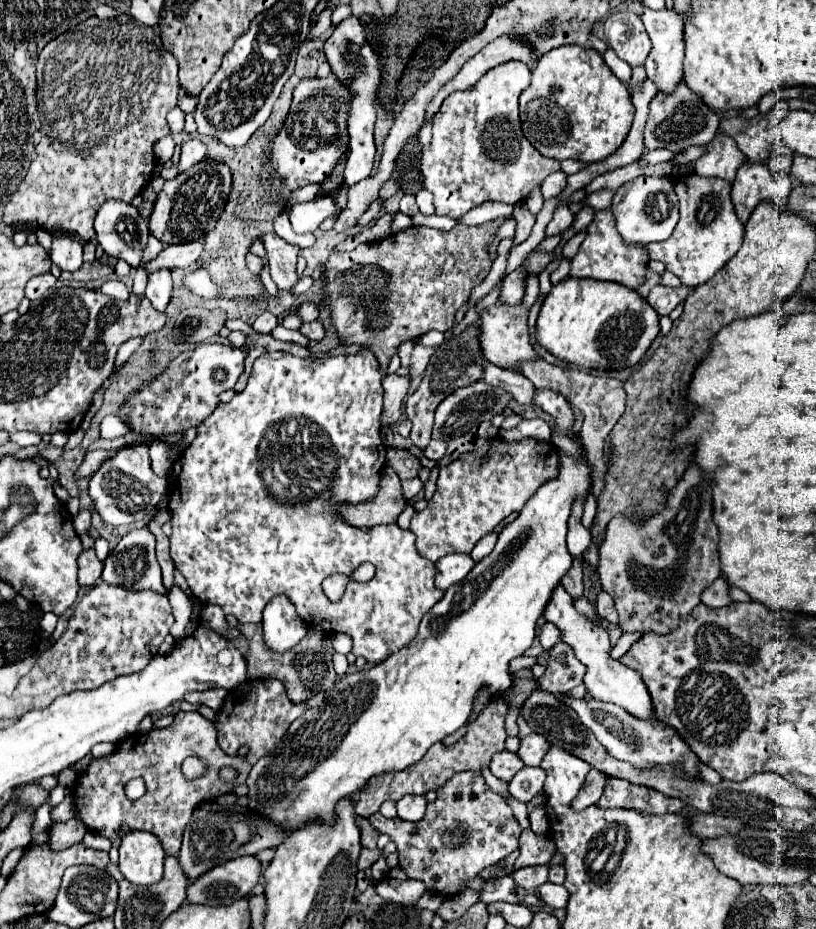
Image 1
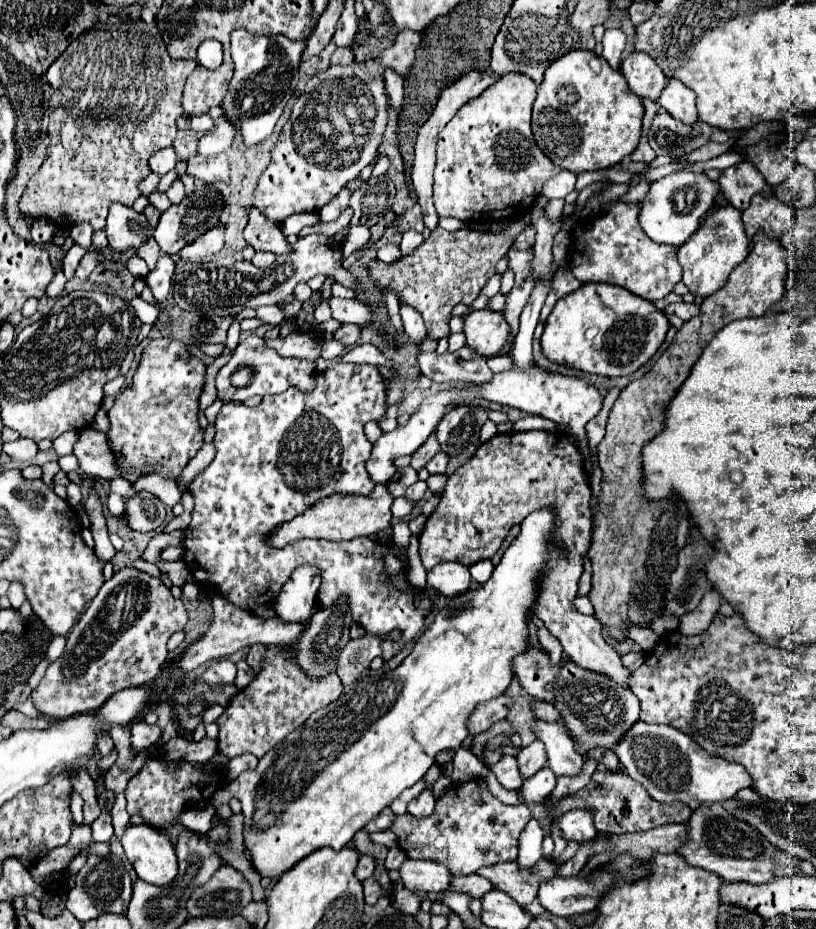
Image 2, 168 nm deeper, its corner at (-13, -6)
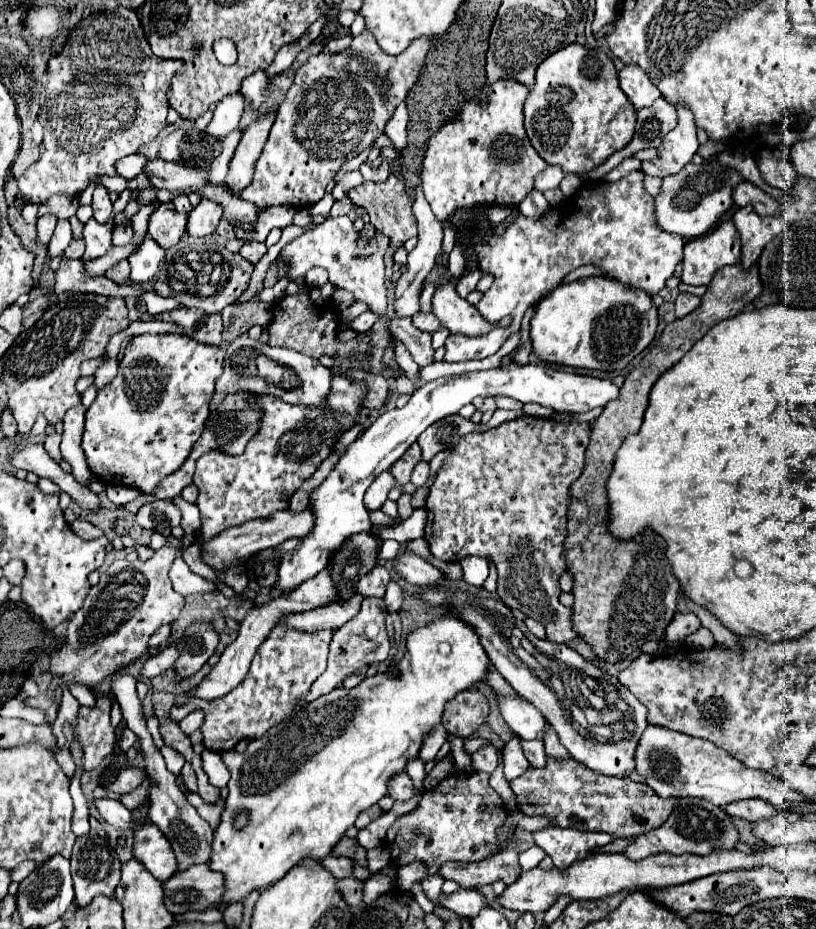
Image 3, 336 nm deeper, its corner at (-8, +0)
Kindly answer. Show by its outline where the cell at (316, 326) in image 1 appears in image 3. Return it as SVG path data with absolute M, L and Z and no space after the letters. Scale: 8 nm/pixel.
M364 312L364 314L360 314L358 318L354 318L352 328L354 328L358 334L364 334L364 332L368 332L368 330L374 326L376 320L378 320L378 316L376 316L374 312Z

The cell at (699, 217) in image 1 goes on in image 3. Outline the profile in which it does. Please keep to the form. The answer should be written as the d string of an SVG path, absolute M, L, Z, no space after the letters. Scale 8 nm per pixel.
M722 222L716 230L710 230L706 236L698 236L684 246L684 270L680 280L688 286L708 286L712 276L728 266L740 262L740 236L732 222Z

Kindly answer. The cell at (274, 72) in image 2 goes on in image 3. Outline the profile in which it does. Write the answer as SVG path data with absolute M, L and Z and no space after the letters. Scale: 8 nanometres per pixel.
M260 70L260 72L248 76L248 78L242 82L240 92L246 96L248 102L254 104L254 108L260 108L260 106L266 102L268 86L270 86L270 80L268 80L268 76Z

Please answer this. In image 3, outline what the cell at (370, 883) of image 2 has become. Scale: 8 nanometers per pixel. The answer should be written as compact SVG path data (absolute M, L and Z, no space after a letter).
M344 878L336 882L338 892L342 894L342 898L346 900L346 904L356 906L362 902L362 882L356 878Z

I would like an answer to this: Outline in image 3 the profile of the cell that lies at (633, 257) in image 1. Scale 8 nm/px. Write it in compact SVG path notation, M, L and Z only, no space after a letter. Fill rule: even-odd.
M634 170L628 176L620 178L618 182L586 182L582 184L582 188L572 194L570 198L566 198L560 206L550 208L544 216L514 216L512 222L506 226L506 230L502 234L490 234L488 238L484 236L484 232L480 232L474 224L464 226L460 230L460 240L466 246L472 246L476 256L478 256L478 268L482 272L488 272L494 276L494 284L490 286L488 292L484 292L482 300L476 304L478 312L482 314L482 318L492 324L492 328L486 334L480 336L464 336L464 334L450 334L446 340L446 362L464 362L464 360L482 360L486 356L492 356L494 352L500 350L500 346L514 334L520 330L520 322L524 312L540 302L544 296L548 296L548 292L552 292L556 286L562 284L564 276L570 274L572 270L584 266L584 264L594 264L598 268L602 268L604 272L608 272L608 276L616 278L618 282L626 284L626 286L634 286L644 290L648 296L658 294L664 288L664 282L674 274L676 264L682 260L682 250L684 250L684 238L678 234L670 234L664 232L654 218L654 198L644 190L642 186L644 180L644 172L642 170ZM504 316L512 318L510 328L502 328L498 326L498 320L502 320Z

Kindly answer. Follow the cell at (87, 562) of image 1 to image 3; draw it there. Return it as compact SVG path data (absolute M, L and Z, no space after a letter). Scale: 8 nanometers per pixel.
M78 404L66 412L60 452L62 452L62 458L72 466L72 474L76 476L76 480L86 486L86 480L92 476L92 472L86 468L86 458L80 448L84 412L86 412L86 408L82 404Z

